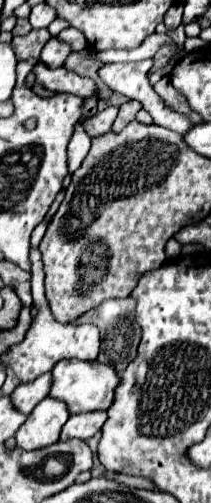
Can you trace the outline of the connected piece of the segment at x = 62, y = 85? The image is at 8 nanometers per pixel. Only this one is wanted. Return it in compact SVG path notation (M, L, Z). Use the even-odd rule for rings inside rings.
M41 61L33 67L35 73L35 81L39 85L43 85L49 91L55 93L71 93L77 97L91 97L95 95L95 83L87 77L81 77L65 67L57 67L57 69L49 69L47 65L43 65Z

